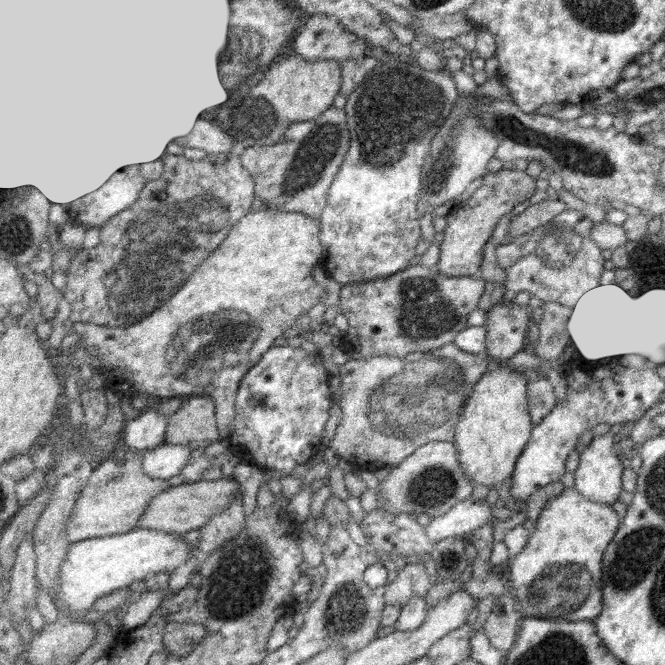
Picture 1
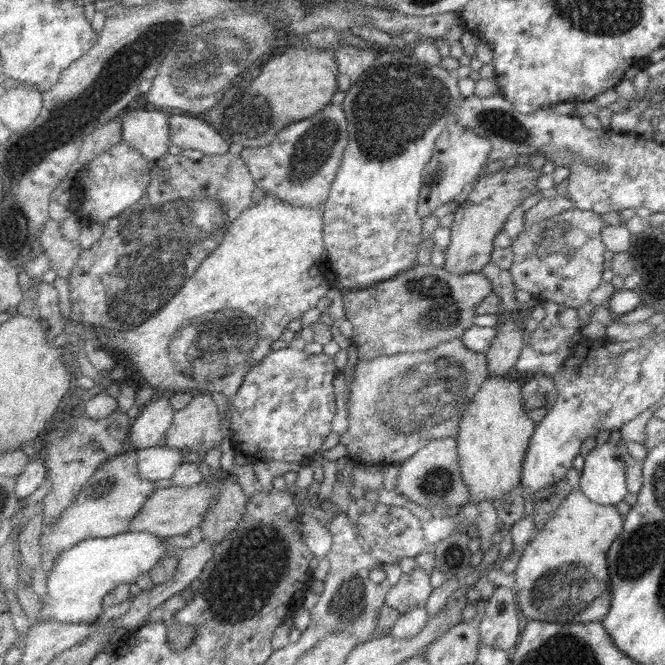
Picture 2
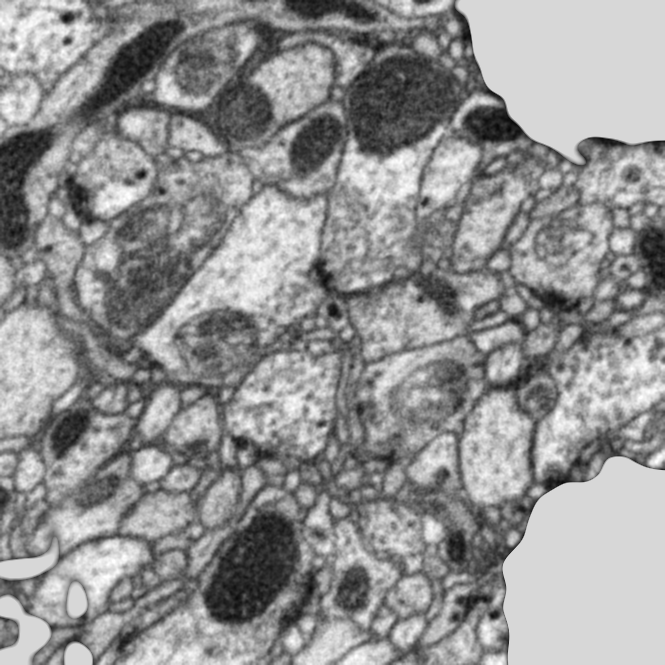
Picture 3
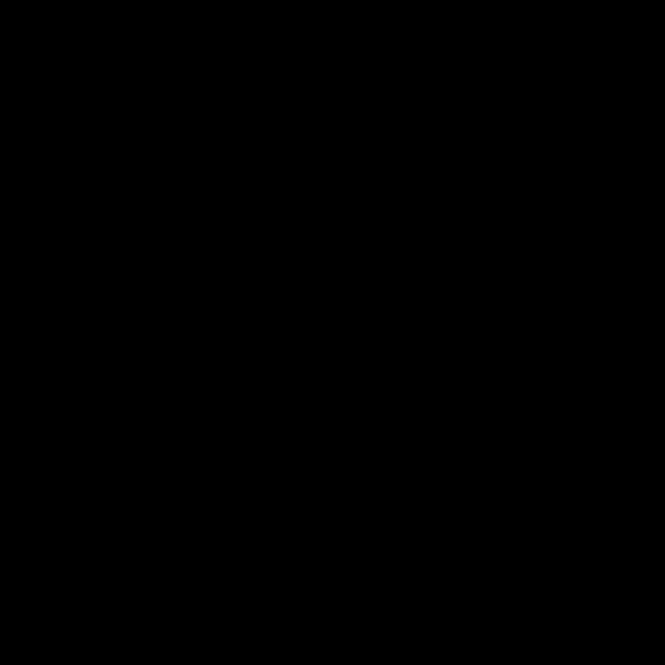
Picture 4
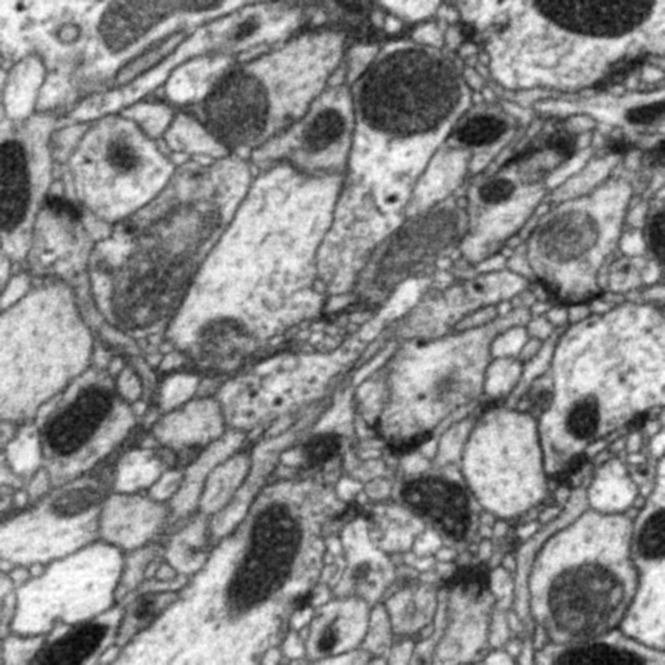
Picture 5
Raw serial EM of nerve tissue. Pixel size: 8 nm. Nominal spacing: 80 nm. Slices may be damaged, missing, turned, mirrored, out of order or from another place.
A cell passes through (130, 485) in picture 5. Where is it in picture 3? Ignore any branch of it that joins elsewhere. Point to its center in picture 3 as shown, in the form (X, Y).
(151, 464)

